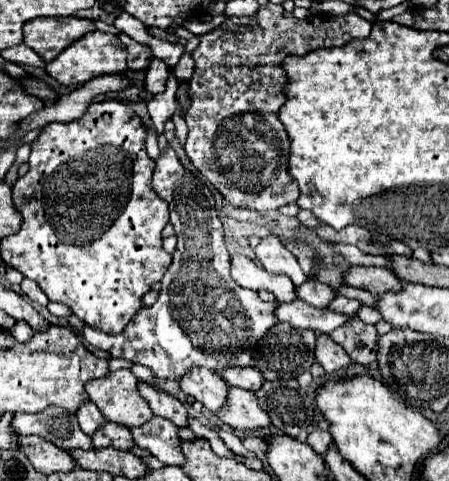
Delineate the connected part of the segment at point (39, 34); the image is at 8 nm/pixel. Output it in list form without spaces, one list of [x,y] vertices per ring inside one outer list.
[[[36,18],[24,24],[24,44],[32,48],[44,62],[50,62],[56,54],[60,54],[68,44],[92,32],[94,26],[90,20],[82,18]]]

